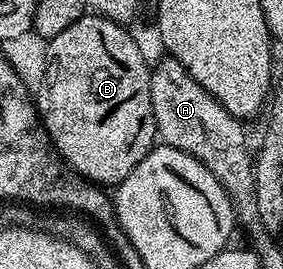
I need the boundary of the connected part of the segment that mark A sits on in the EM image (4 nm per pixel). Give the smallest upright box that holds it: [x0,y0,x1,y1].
[150,57,259,227]

